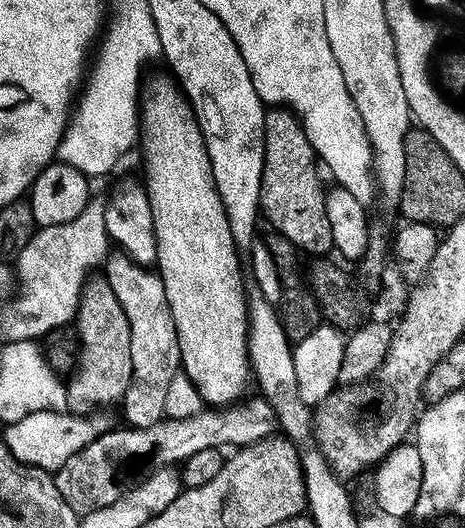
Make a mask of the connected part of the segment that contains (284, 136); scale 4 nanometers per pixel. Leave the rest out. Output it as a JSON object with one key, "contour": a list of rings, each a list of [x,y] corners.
{"contour":[[[282,105],[272,106],[264,117],[264,169],[259,203],[262,218],[267,218],[292,248],[300,247],[311,257],[323,257],[334,248],[334,241],[326,213],[327,191],[315,163],[315,150],[295,112]]]}

